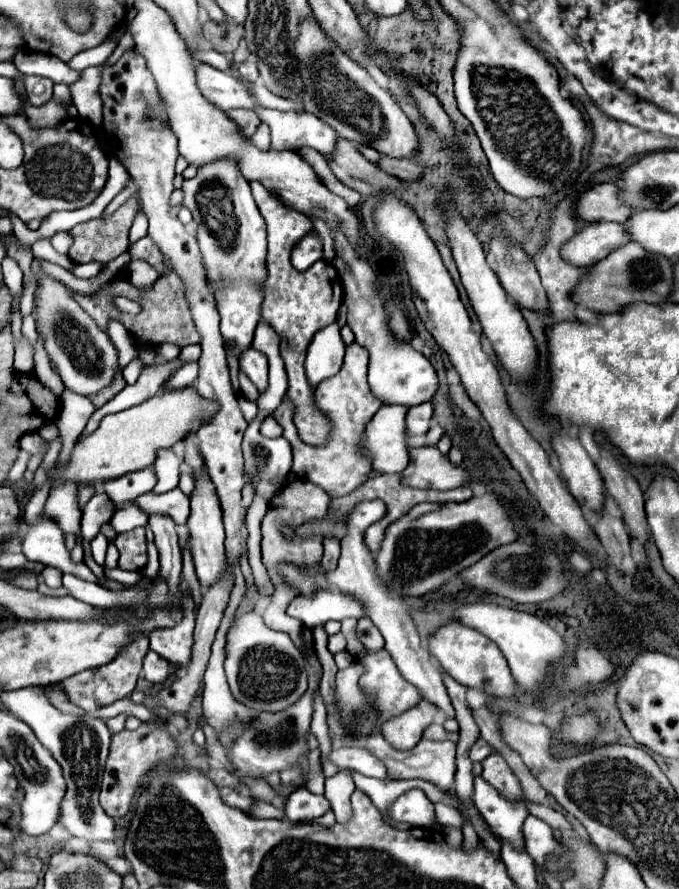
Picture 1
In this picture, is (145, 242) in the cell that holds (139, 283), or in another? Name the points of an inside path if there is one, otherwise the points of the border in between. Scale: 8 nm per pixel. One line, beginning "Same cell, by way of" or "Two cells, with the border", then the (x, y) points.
Two cells, with the border (131, 259), (143, 259), (148, 261), (148, 263), (151, 263), (160, 272), (161, 276)

